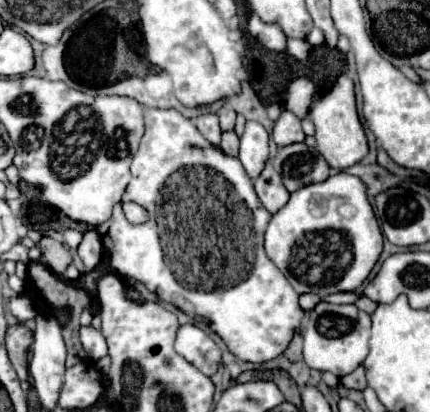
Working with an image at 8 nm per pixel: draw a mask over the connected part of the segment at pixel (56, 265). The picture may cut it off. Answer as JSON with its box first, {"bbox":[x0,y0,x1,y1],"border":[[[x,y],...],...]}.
{"bbox":[38,237,72,275],"border":[[[42,237],[38,245],[40,245],[40,251],[42,251],[40,261],[46,263],[56,275],[60,275],[72,263],[68,249],[60,241],[56,241],[52,237]]]}

